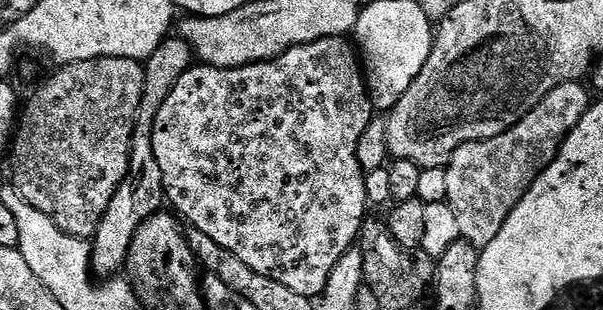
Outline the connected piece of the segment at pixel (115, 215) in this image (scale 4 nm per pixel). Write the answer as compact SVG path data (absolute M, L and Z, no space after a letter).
M169 37L154 49L154 53L144 63L144 92L138 105L138 113L134 121L132 148L128 158L128 177L118 185L118 193L114 193L114 201L106 205L106 213L102 213L102 221L96 234L92 236L92 270L100 277L116 277L125 270L130 245L134 241L134 233L138 233L150 216L165 206L166 196L162 169L158 169L158 157L154 157L154 117L158 117L158 109L162 109L162 101L170 97L170 89L182 77L182 73L193 66L194 56L185 39Z

